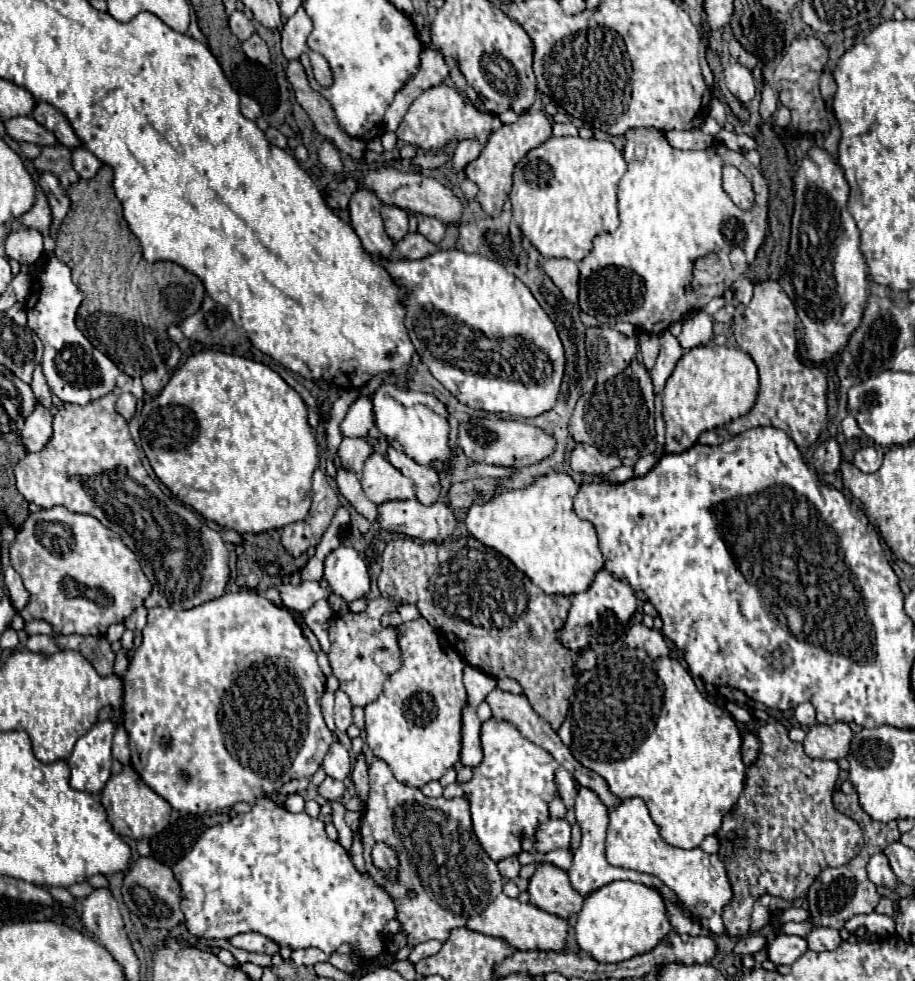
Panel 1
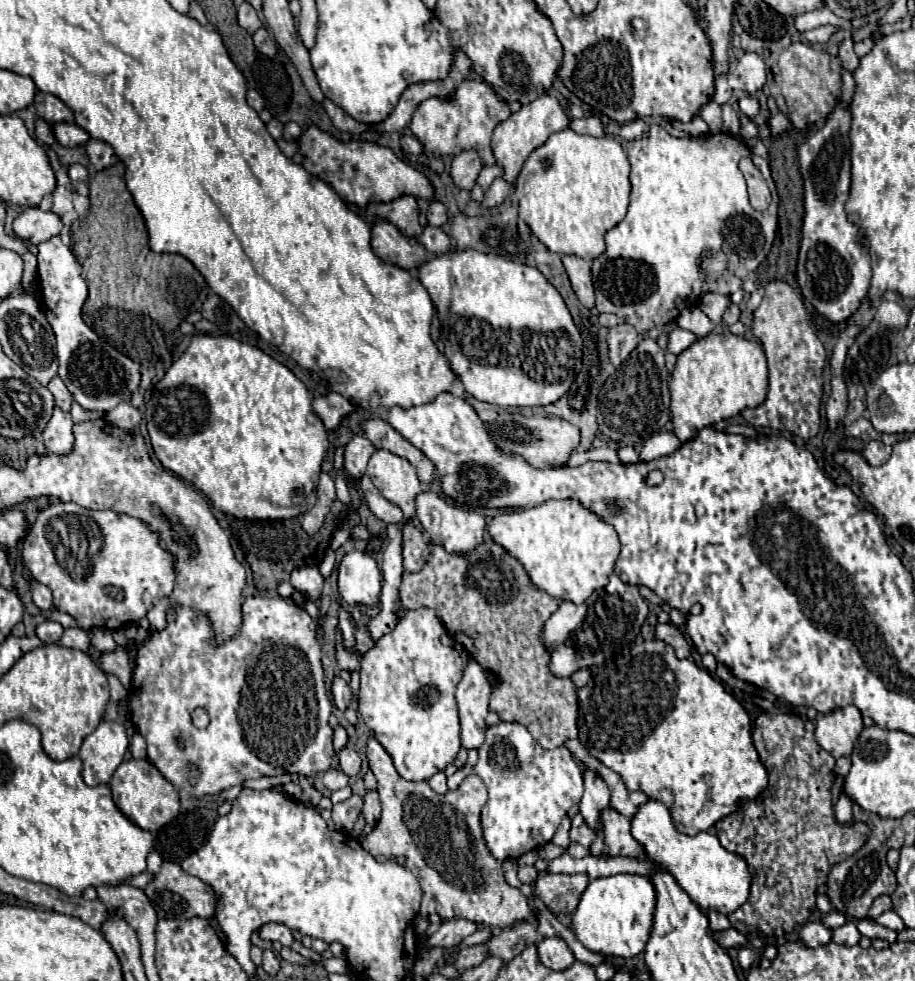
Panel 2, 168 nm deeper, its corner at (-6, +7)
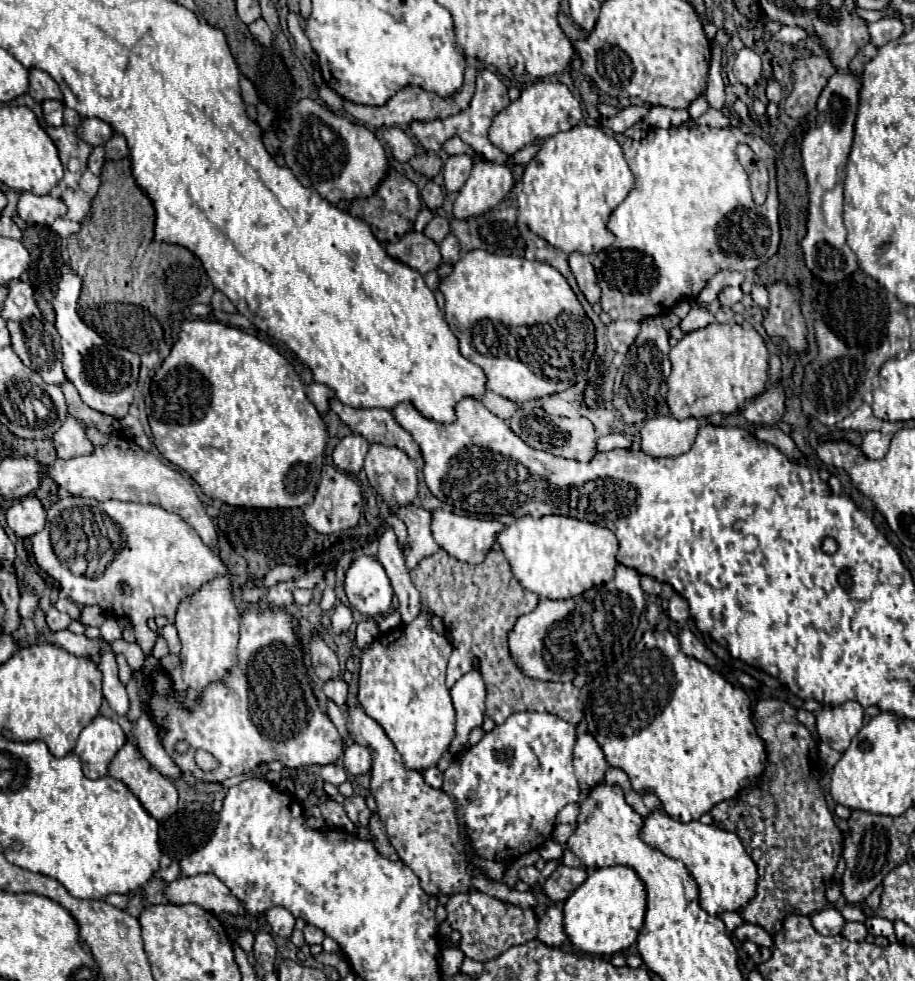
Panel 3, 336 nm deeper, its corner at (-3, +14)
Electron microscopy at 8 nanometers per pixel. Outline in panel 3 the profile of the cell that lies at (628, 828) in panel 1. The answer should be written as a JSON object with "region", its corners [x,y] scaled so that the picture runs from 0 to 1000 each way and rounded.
{"region":[[[717,827],[704,837],[702,857],[719,865],[732,876],[745,878],[765,904],[765,923],[776,933],[789,933],[793,929],[811,929],[826,912],[828,888],[820,872],[813,867],[804,849],[789,847],[783,841],[767,841],[765,837],[743,839],[732,831]]]}

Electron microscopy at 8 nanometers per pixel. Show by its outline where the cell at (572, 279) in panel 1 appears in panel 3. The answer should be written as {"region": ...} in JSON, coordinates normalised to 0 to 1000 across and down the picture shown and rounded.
{"region":[[[625,258],[621,262],[621,268],[623,268],[623,274],[636,295],[636,299],[640,301],[643,309],[656,309],[656,293],[654,293],[654,284],[651,284],[651,278],[649,278],[649,272],[643,264],[643,260],[636,260],[636,258]]]}

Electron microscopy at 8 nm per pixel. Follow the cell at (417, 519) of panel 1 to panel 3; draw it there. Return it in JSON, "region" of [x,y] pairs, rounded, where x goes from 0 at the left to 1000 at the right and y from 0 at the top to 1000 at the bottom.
{"region":[[[481,519],[472,521],[472,543],[477,554],[507,574],[527,574],[549,539],[551,535],[544,531],[503,527]]]}

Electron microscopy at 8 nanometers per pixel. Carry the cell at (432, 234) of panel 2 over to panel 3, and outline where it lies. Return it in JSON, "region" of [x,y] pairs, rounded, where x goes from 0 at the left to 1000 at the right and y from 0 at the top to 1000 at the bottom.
{"region":[[[474,219],[474,223],[466,229],[466,233],[463,233],[463,240],[468,242],[468,244],[472,244],[474,248],[483,248],[483,244],[487,242],[492,238],[492,227],[490,227],[490,223],[487,221],[481,221],[481,219]]]}

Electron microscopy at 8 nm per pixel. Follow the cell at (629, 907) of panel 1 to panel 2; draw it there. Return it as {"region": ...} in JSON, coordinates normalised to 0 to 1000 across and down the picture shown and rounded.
{"region":[[[672,891],[646,897],[626,932],[626,950],[646,970],[670,977],[690,977],[705,968],[716,934],[714,899],[696,891]]]}

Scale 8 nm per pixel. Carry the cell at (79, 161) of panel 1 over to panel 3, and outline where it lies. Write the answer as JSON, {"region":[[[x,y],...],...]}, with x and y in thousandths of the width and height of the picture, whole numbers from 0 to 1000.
{"region":[[[127,138],[122,140],[122,144],[118,144],[116,148],[116,156],[118,156],[118,162],[136,162],[142,158],[142,152],[140,152],[140,146],[133,138]]]}

